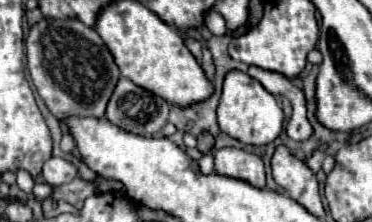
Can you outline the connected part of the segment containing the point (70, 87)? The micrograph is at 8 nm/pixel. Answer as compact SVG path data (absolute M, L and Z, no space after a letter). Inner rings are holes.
M40 20L26 38L26 58L38 94L58 120L70 116L104 118L106 104L120 76L106 46L102 60L102 38L94 28L80 24L80 20Z

